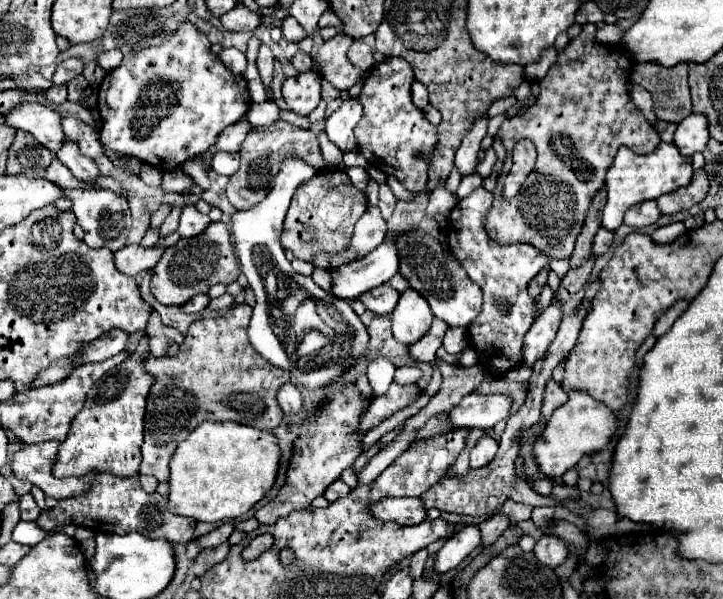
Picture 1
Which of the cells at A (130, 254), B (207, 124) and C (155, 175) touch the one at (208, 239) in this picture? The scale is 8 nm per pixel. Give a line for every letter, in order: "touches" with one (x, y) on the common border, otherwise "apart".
A: touches (161, 256)
B: apart
C: apart

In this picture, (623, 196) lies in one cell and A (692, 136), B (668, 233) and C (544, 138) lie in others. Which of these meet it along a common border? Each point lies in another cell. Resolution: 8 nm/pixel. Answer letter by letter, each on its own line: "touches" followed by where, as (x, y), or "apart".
A: touches (679, 150)
B: apart
C: touches (629, 149)

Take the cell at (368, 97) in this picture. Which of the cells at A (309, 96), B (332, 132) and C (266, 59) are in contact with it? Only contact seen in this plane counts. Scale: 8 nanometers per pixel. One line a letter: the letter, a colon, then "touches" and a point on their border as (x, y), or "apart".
A: apart
B: touches (357, 122)
C: apart

